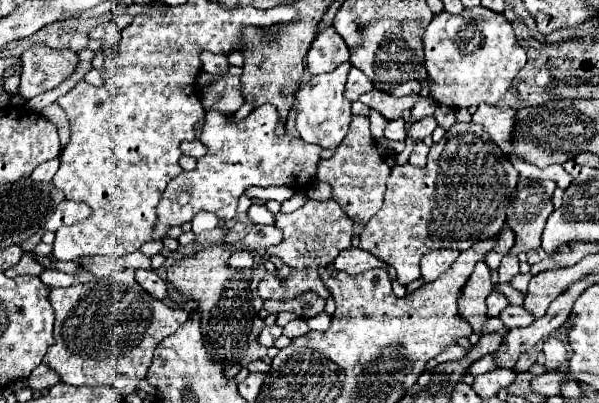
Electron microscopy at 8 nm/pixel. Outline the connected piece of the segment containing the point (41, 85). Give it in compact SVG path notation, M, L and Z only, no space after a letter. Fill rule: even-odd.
M35 44L23 52L23 72L19 94L23 98L35 98L55 86L59 86L77 66L79 58L71 50L53 50L45 44Z

